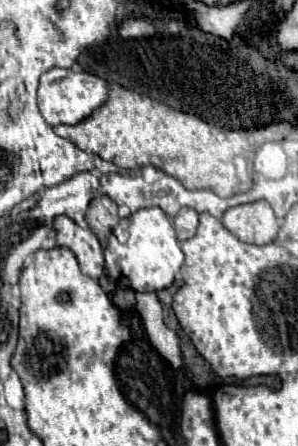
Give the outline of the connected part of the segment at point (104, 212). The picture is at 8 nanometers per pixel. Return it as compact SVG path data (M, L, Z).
M108 195L94 197L94 201L90 203L90 209L86 211L86 221L88 221L90 229L96 233L96 237L100 239L100 245L106 247L106 241L108 241L112 229L120 221L120 217L116 213L116 203Z

